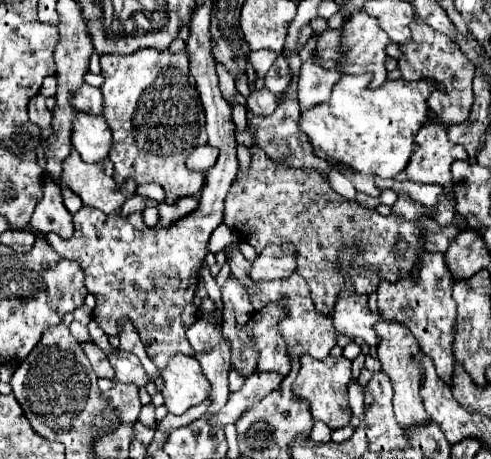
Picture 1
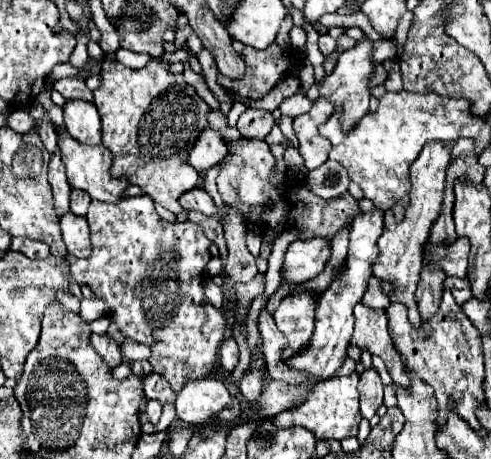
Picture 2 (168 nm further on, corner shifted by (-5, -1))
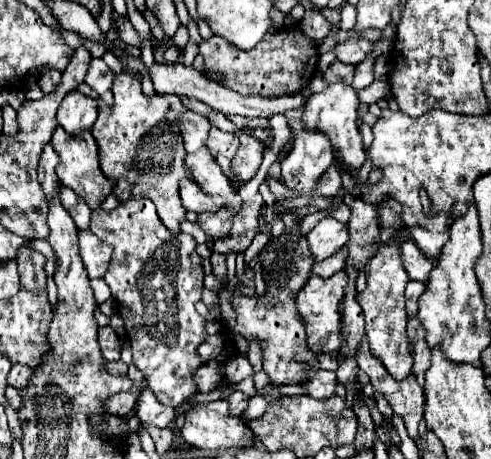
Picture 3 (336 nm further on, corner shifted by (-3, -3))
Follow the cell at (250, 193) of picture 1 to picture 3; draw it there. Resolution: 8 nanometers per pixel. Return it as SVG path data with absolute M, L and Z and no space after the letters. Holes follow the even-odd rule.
M211 128L209 132L209 140L205 142L207 148L211 150L211 154L215 156L217 164L221 166L221 170L231 178L231 160L239 148L239 140L235 134L227 134L227 132L221 132L219 128Z

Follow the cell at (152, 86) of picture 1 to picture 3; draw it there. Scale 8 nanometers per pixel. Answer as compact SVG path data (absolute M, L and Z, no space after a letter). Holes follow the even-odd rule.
M129 72L115 76L113 94L113 106L99 100L99 116L91 130L99 148L99 168L109 180L115 180L115 188L111 192L115 198L123 202L133 196L153 200L165 228L177 234L179 224L185 220L185 208L177 196L179 180L187 176L183 164L185 148L177 126L177 116L187 108L175 94L155 94L153 98L145 98L141 92L141 80Z

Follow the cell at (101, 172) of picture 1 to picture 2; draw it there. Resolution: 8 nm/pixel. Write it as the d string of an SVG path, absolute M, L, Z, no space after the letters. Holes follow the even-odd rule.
M63 134L63 138L59 138L59 150L61 150L61 160L67 168L67 180L73 188L85 190L93 200L99 202L119 202L123 198L123 192L129 188L129 182L125 178L113 178L109 174L111 168L111 152L105 146L87 146L87 144L79 144L77 140L73 140L69 134Z

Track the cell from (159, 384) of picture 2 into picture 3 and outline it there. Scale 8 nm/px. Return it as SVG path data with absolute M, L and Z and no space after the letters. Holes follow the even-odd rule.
M145 388L141 392L141 396L139 396L137 418L141 420L143 426L165 428L165 426L169 426L175 420L175 410L169 408L169 406L163 406L161 402L157 402L153 392L149 388Z

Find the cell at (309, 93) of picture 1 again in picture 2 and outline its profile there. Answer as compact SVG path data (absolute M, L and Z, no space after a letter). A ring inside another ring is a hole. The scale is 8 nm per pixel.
M319 96L307 114L301 114L293 120L293 128L299 140L299 152L305 160L307 170L319 168L331 150L331 142L319 134L319 124L323 124L333 114L333 104L327 98Z

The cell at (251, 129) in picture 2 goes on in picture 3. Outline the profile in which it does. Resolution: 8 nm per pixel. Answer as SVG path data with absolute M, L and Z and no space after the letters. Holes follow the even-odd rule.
M251 128L237 132L237 136L241 140L241 146L233 158L233 174L237 176L237 180L233 180L235 188L249 182L257 174L263 160L263 144L251 136Z

